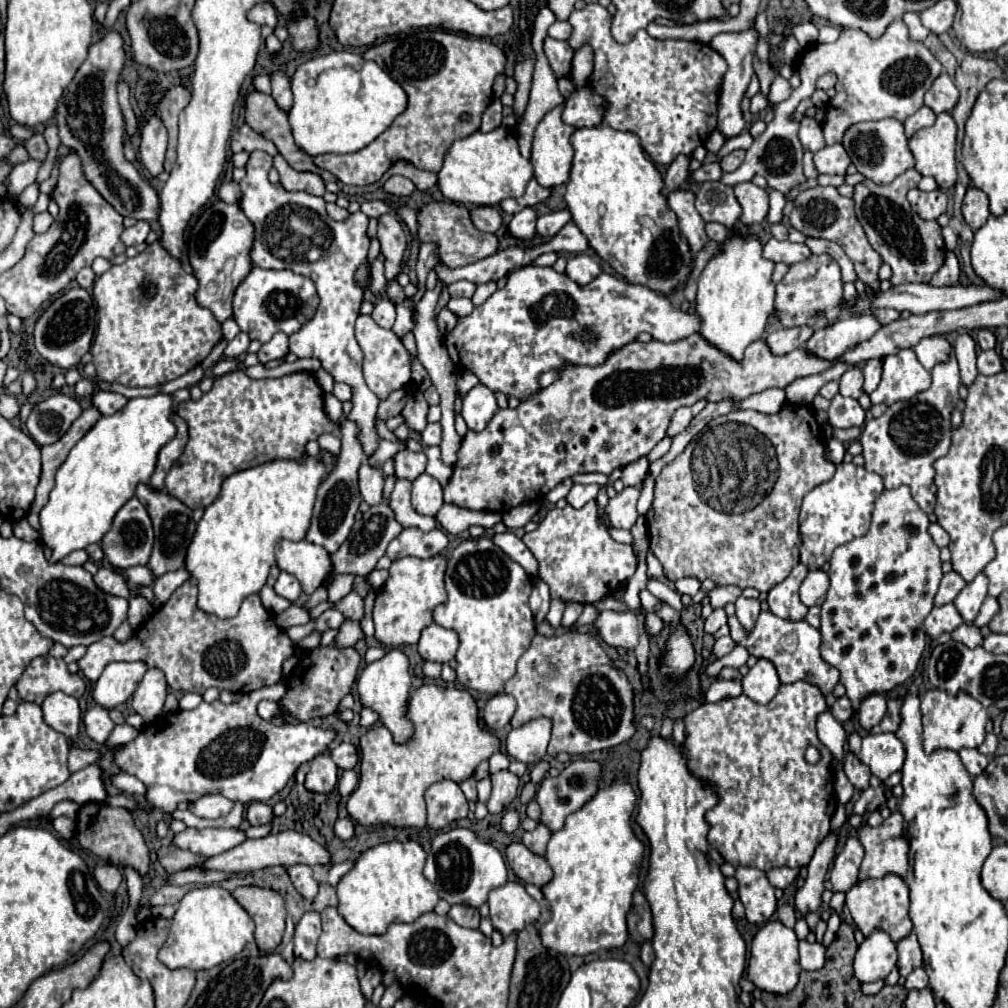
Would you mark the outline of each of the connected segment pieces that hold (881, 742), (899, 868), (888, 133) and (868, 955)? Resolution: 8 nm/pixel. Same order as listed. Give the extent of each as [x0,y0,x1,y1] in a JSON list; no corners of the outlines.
[[859,733,905,781],[859,811,909,879],[841,119,915,185],[855,929,897,983]]

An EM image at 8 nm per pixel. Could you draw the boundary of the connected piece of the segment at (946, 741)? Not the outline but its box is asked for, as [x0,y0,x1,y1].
[919,689,987,753]

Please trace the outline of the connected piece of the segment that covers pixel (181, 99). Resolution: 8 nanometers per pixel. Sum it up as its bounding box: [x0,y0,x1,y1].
[157,85,191,171]

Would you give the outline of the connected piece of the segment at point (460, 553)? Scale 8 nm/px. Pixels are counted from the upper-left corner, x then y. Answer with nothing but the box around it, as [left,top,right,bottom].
[433,539,535,693]

